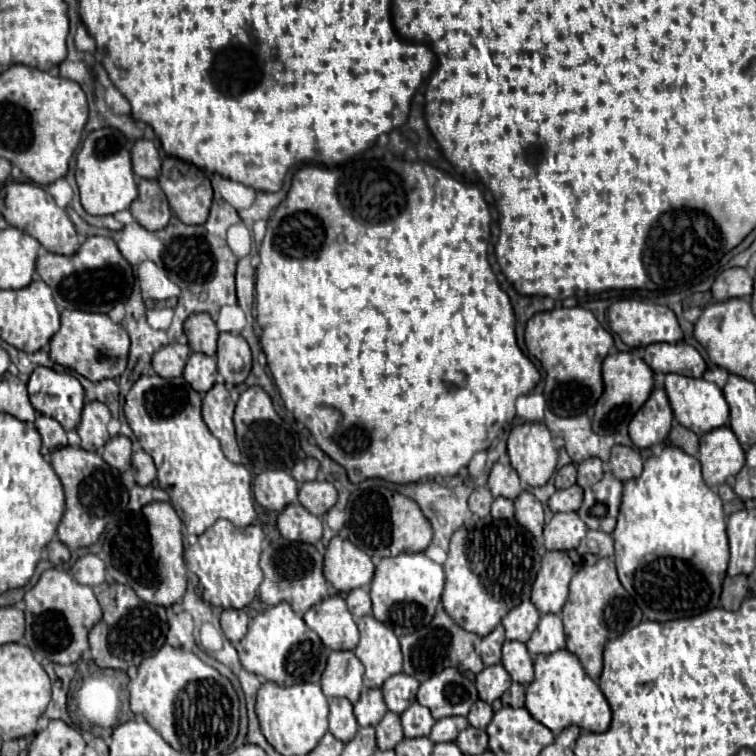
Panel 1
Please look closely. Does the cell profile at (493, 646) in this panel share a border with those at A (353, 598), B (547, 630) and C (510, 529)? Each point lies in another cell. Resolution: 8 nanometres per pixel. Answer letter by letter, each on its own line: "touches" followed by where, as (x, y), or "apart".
A: apart
B: apart
C: touches (490, 631)

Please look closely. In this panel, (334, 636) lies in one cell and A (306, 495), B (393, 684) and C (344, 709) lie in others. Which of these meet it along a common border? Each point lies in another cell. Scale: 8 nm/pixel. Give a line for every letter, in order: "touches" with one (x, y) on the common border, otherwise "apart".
A: apart
B: apart
C: apart

